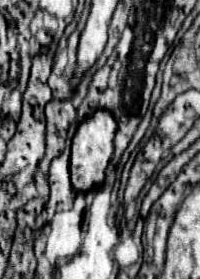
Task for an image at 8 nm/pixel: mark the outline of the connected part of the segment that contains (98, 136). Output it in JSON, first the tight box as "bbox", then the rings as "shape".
{"bbox":[69,109,117,191],"shape":[[[97,109],[81,121],[81,125],[73,137],[71,167],[69,167],[71,169],[71,183],[73,183],[75,191],[89,191],[89,189],[95,189],[103,183],[107,163],[113,155],[115,133],[117,133],[117,121],[115,121],[113,113],[109,113],[105,109]]]}

